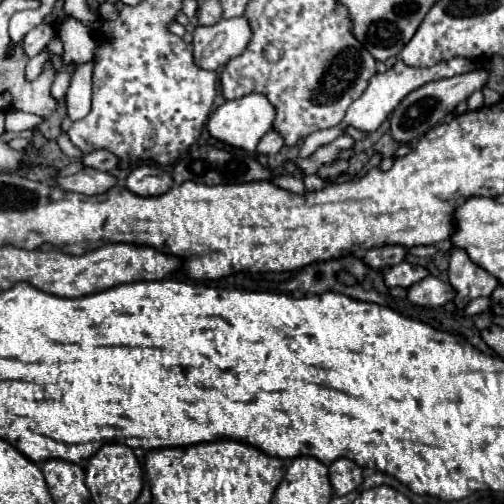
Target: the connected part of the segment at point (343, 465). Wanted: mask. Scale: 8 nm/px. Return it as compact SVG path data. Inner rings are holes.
M336 459L332 465L329 466L329 479L334 493L337 496L348 495L350 491L358 489L364 481L362 475L362 467L356 465L350 459Z

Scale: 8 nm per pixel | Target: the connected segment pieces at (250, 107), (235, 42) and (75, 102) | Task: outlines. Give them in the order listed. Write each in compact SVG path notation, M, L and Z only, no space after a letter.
M252 93L252 95L244 95L242 99L226 101L216 111L212 111L208 117L206 129L208 129L210 137L214 137L226 145L246 149L246 151L254 151L258 141L262 139L262 135L272 129L274 117L276 117L276 109L272 109L272 103L264 95Z
M246 17L222 19L212 27L198 27L194 31L194 55L200 69L216 71L228 59L240 55L252 37Z
M94 63L78 65L72 73L72 79L65 94L66 108L73 108L74 114L79 114L79 120L91 110L92 100L92 69Z

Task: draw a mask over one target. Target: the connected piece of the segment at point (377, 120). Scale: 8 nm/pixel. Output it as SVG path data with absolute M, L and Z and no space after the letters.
M454 57L454 59L450 59L450 61L442 61L442 63L438 63L438 65L434 65L434 67L428 67L428 69L408 67L408 65L404 65L402 61L398 61L398 63L396 63L394 67L390 67L386 73L378 73L378 75L372 77L368 89L348 107L344 119L342 119L336 127L332 127L332 129L322 129L322 131L316 131L316 133L308 135L308 137L304 139L304 143L300 145L300 157L310 157L318 147L328 145L328 143L334 141L336 137L344 135L348 127L354 127L354 129L364 131L364 133L376 131L376 129L384 123L384 119L398 107L398 103L400 103L410 91L422 87L424 83L430 83L430 81L440 81L440 79L444 79L444 77L454 77L454 75L462 75L462 73L474 71L474 67L476 67L476 65L474 65L472 61L468 61L468 59L464 59L464 57Z

